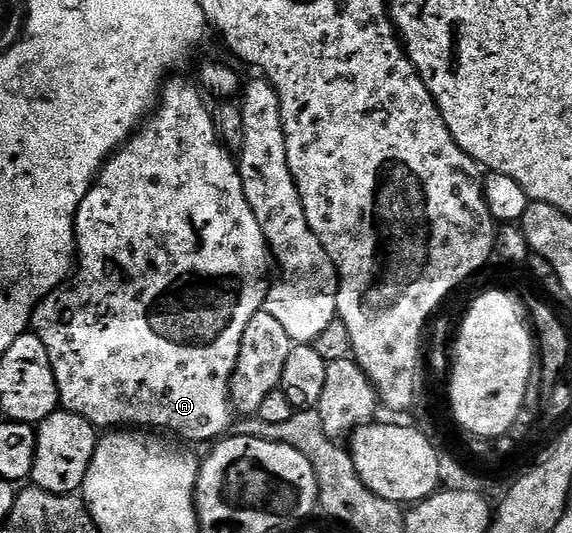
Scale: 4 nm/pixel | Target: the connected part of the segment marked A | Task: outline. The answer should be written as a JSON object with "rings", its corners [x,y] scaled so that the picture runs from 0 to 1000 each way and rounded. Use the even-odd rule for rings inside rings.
{"rings":[[[290,150],[264,218],[185,302],[163,349],[152,358],[131,417],[131,510],[114,533],[84,550],[65,570],[54,597],[54,617],[72,638],[75,651],[82,651],[82,666],[96,696],[100,732],[107,737],[105,765],[112,773],[152,786],[177,809],[191,809],[199,801],[252,801],[260,809],[304,812],[295,816],[304,822],[318,820],[309,824],[323,831],[372,831],[392,822],[411,790],[407,754],[400,750],[400,720],[411,696],[411,681],[418,674],[418,644],[425,644],[425,621],[432,621],[432,606],[439,606],[439,598],[458,585],[463,570],[463,518],[470,512],[470,490],[474,497],[474,469],[428,373],[416,304],[386,270],[367,199],[358,199],[358,189],[351,184],[353,169],[330,152],[302,150]]]}

